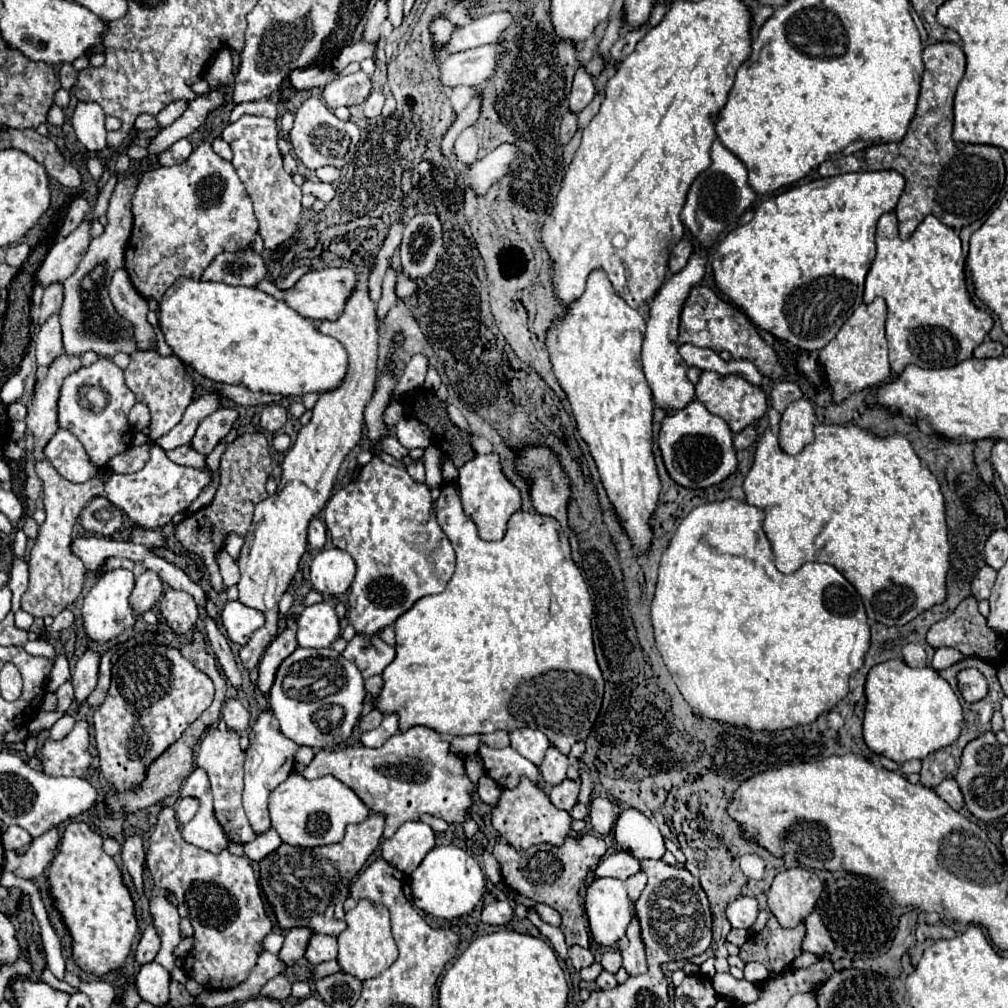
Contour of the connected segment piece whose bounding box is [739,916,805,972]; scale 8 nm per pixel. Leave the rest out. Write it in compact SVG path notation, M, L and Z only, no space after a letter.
M773 916L767 920L765 928L751 936L741 948L739 958L743 962L761 962L769 970L781 972L801 954L801 942L805 938L805 926L783 928Z

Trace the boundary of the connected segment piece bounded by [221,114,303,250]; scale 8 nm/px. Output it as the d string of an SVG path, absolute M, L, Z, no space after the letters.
M243 114L237 122L227 124L221 138L233 150L233 166L245 184L247 194L255 206L255 218L259 222L259 232L265 240L265 248L275 250L287 240L291 240L297 232L299 218L301 218L301 188L295 186L291 174L283 170L281 152L277 148L279 128L275 120L255 114Z

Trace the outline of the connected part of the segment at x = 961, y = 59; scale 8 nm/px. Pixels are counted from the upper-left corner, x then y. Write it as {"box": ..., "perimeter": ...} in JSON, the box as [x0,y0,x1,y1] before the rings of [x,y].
{"box":[819,42,1005,240],"perimeter":[[[935,42],[929,44],[923,50],[923,62],[925,62],[925,72],[919,88],[919,100],[917,100],[917,110],[915,116],[909,124],[909,130],[903,140],[899,142],[889,142],[889,144],[879,144],[879,146],[869,146],[861,152],[855,152],[851,156],[843,156],[837,160],[827,160],[819,166],[821,176],[837,176],[845,172],[859,172],[859,170],[895,170],[905,178],[905,190],[895,206],[895,214],[899,220],[899,238],[907,240],[913,230],[923,222],[925,216],[933,214],[937,216],[943,224],[959,230],[967,224],[973,224],[975,220],[985,218],[997,204],[999,194],[1003,190],[1005,182],[1005,166],[999,148],[995,146],[981,146],[981,144],[961,144],[951,140],[951,128],[953,120],[949,118],[949,106],[953,106],[953,96],[957,90],[959,80],[965,74],[965,54],[961,46],[953,42]]]}

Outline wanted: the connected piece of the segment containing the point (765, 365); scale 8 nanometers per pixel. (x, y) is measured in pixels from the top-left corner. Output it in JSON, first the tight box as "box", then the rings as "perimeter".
{"box":[679,286,787,380],"perimeter":[[[695,286],[683,306],[681,312],[681,324],[679,324],[679,344],[693,344],[693,346],[705,346],[715,352],[727,350],[733,360],[751,360],[755,368],[759,370],[761,376],[769,376],[771,380],[775,378],[785,378],[787,370],[779,362],[777,352],[765,344],[765,340],[759,336],[755,326],[749,322],[749,318],[735,308],[729,302],[723,302],[711,288],[707,286]]]}

